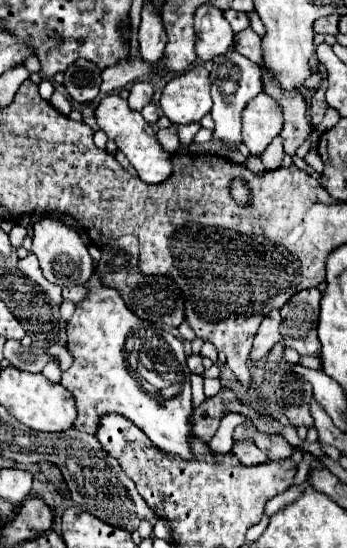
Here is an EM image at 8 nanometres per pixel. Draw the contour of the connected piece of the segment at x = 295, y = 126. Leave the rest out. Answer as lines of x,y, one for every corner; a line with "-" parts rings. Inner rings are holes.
262,66
262,86
264,92
268,96
274,96
274,100
278,100
284,108
284,128
282,128
282,140
284,140
284,152
288,156
296,154
296,148
306,140
306,136
310,134
312,126
308,122
308,114
306,114
306,100
304,96
298,94
282,94
282,90
278,90
278,86
274,86
274,78
270,78
270,74
266,74
266,66

